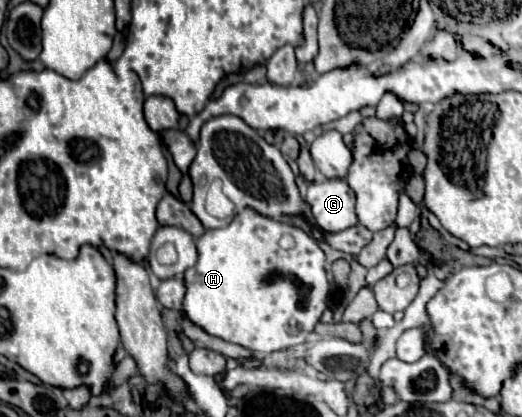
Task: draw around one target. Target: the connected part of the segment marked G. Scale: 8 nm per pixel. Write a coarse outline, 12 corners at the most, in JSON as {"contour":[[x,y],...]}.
{"contour":[[345,179],[307,183],[307,203],[325,233],[357,225]]}

